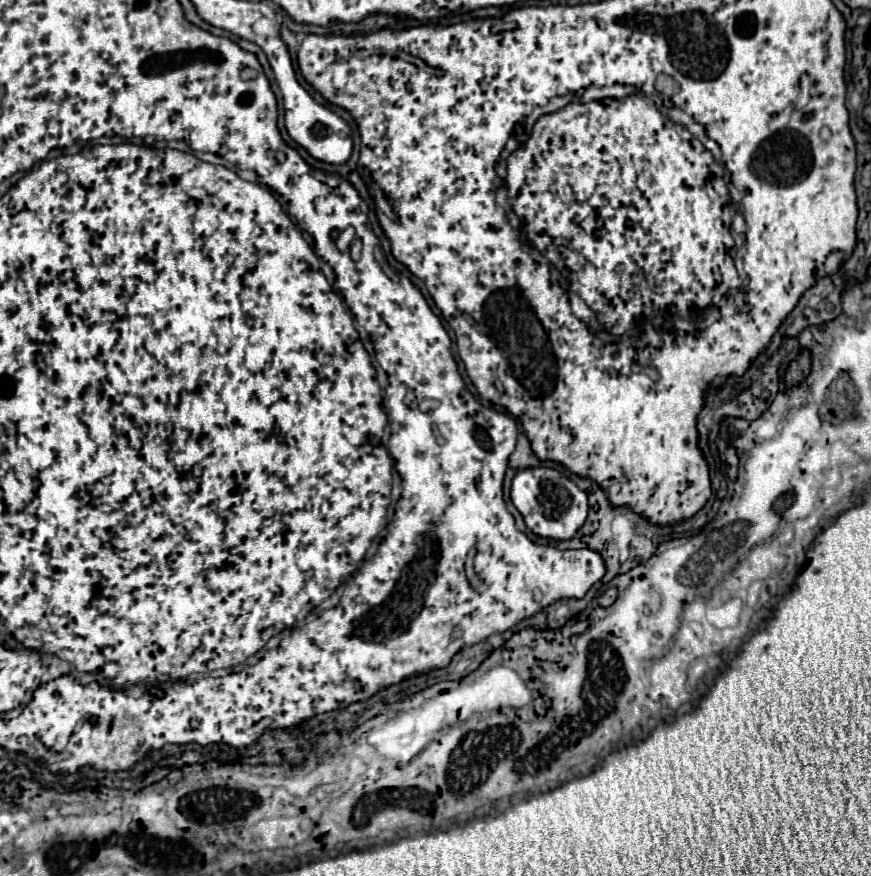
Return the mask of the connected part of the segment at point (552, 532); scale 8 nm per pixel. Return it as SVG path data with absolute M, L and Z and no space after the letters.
M532 467L518 471L512 479L510 499L514 507L522 513L526 527L538 537L564 541L572 539L576 531L584 525L588 515L588 495L580 491L574 481L550 467Z

